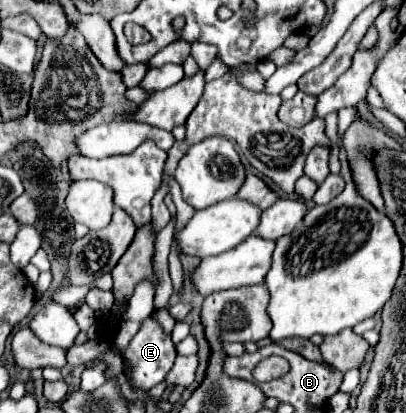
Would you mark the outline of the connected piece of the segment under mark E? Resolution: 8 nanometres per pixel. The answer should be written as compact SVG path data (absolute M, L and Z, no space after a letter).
M145 320L123 358L131 364L131 384L149 390L165 380L175 362L175 344L155 320Z

